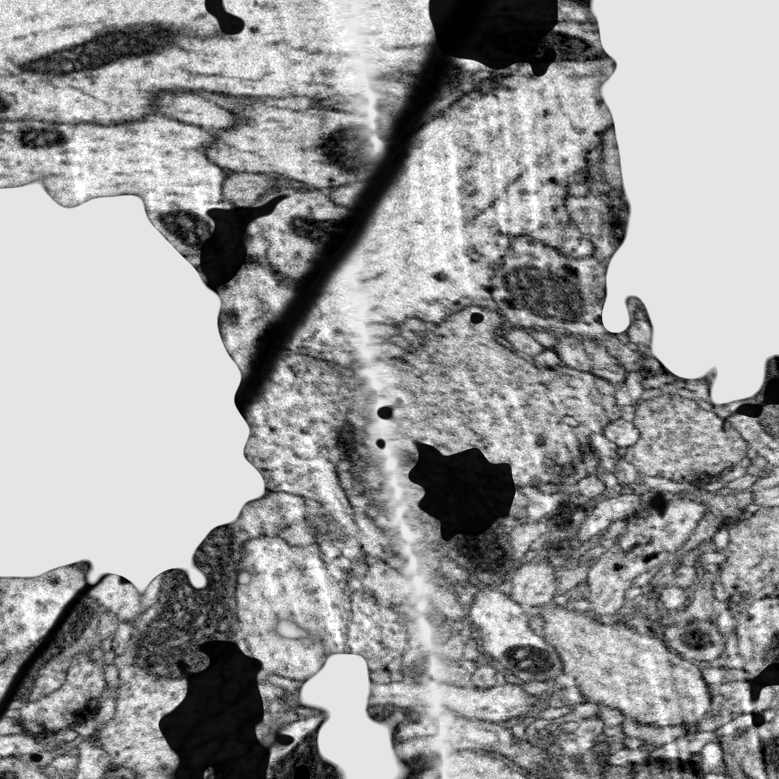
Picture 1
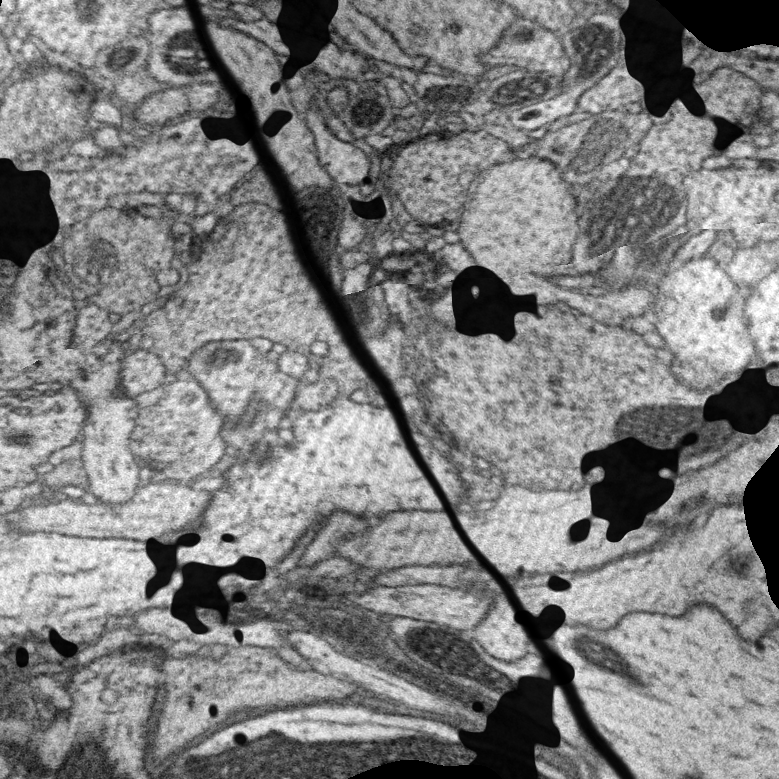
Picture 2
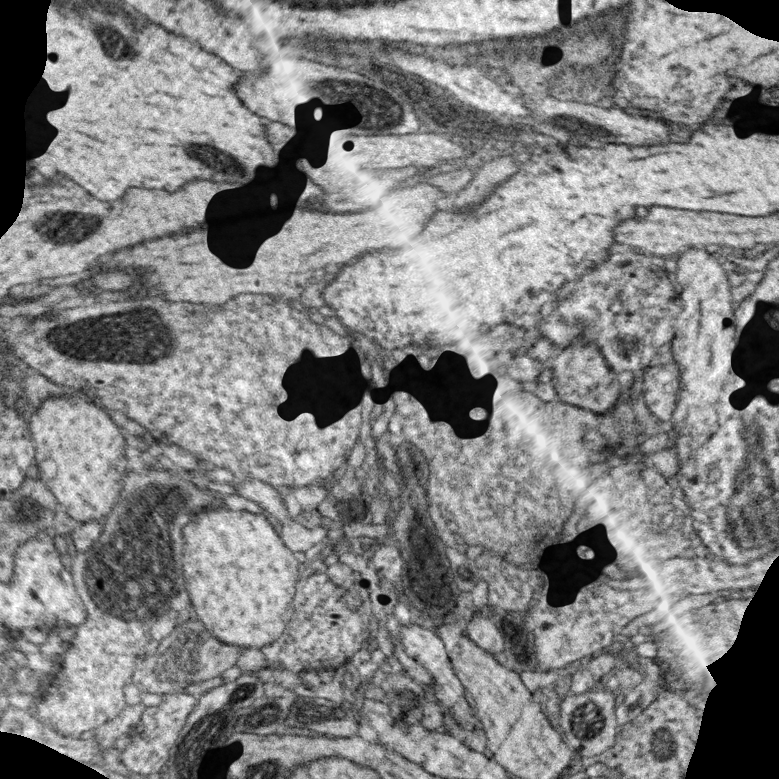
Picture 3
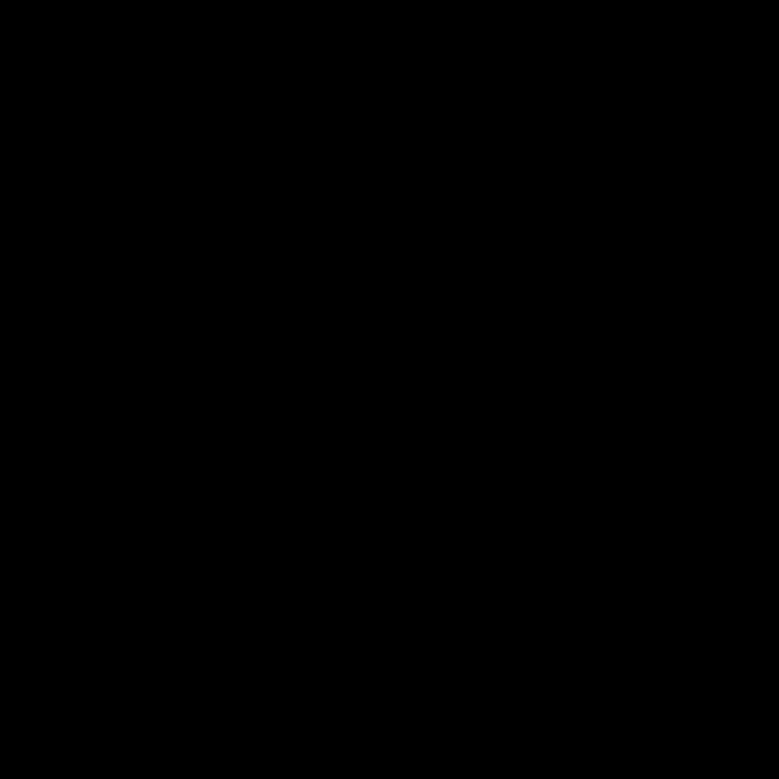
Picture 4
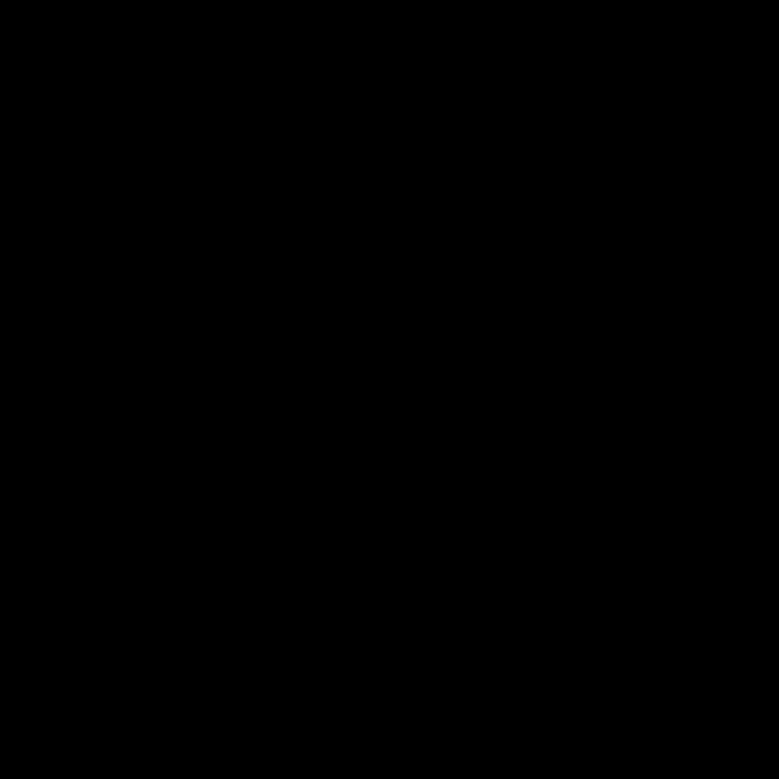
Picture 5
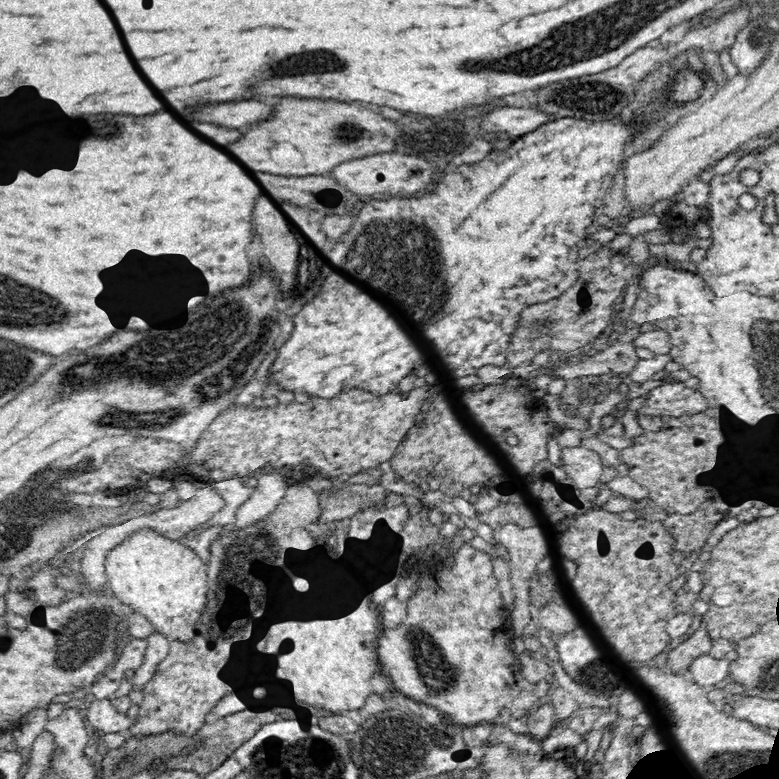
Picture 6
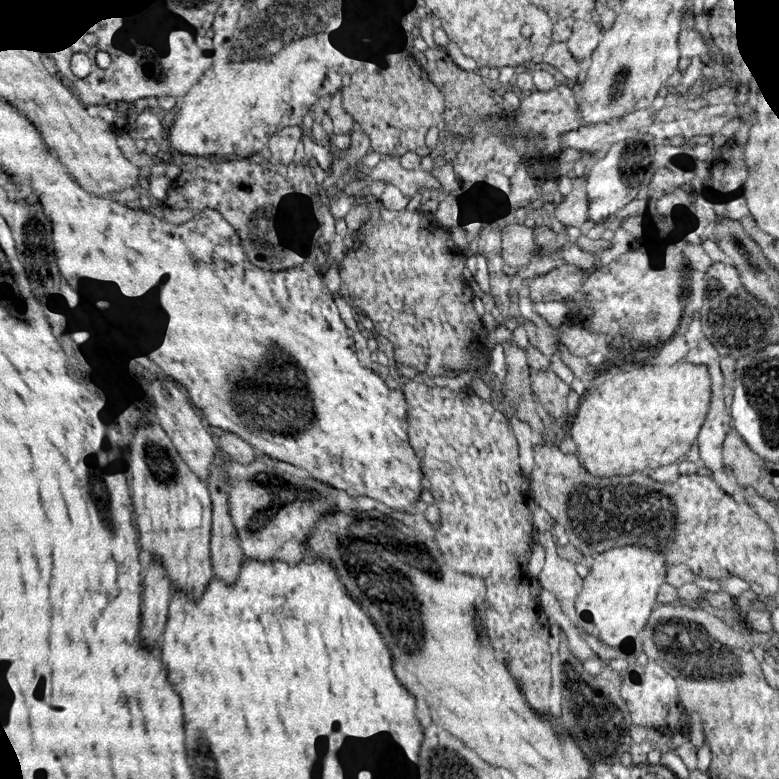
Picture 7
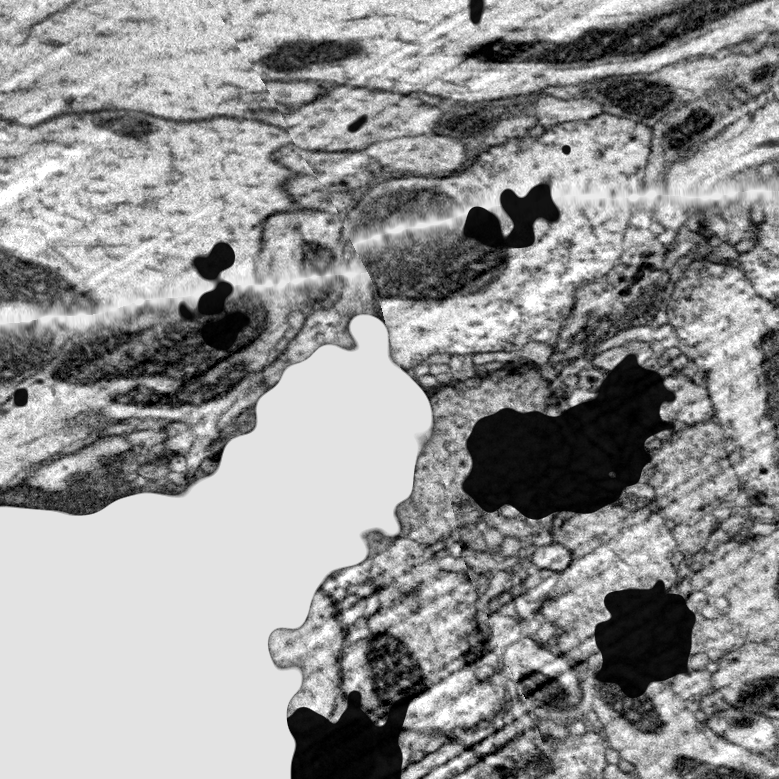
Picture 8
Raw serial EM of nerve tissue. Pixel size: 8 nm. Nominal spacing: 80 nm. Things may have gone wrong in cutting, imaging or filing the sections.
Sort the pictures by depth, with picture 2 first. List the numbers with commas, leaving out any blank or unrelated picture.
2, 3, 1, 7, 6, 8

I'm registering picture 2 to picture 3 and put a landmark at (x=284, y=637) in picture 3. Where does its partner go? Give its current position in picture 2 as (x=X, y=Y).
(x=483, y=160)

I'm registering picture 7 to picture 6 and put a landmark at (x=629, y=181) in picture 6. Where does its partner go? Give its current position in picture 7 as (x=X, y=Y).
(x=104, y=178)

